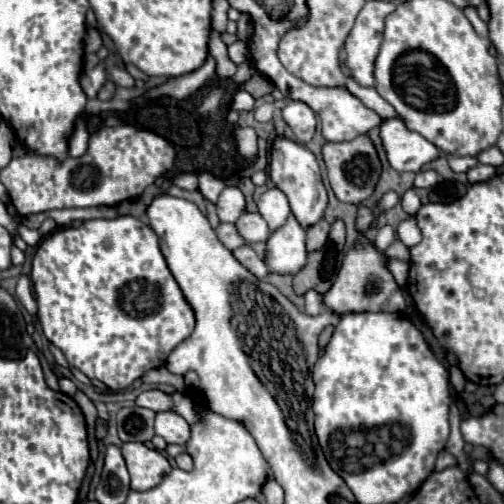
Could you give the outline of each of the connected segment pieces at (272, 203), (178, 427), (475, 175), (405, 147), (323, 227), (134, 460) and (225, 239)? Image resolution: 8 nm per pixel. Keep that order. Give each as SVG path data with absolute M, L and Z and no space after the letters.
M278 188L266 190L258 200L258 212L264 216L264 220L268 222L272 230L280 228L290 216L290 204L288 204L286 194Z
M158 412L156 434L168 444L186 444L190 440L190 424L176 412Z
M478 164L476 168L472 168L472 170L470 170L470 178L468 178L468 182L470 182L470 184L476 184L476 182L486 182L486 180L490 180L494 174L496 174L496 170L494 170L492 166Z
M384 118L380 138L390 166L400 172L418 172L440 154L426 138L406 130L400 118Z
M322 218L320 222L312 224L312 226L306 230L306 234L308 234L306 248L308 248L308 252L322 248L322 246L326 244L326 240L328 240L328 232L330 232L330 224L328 224L328 220Z
M142 442L122 444L122 456L132 478L132 490L138 492L146 492L158 486L162 478L172 470L168 458L164 458L158 450L148 448Z
M220 224L218 230L216 230L216 234L218 234L220 242L222 242L228 250L236 250L236 248L240 248L240 246L246 244L246 240L240 236L236 224Z

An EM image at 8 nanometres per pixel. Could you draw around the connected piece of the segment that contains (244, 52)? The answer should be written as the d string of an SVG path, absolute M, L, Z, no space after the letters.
M236 40L234 44L228 46L228 58L234 62L234 64L242 64L248 60L248 44L242 42L242 40Z

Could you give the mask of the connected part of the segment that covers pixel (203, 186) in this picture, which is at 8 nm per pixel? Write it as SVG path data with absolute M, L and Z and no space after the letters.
M202 172L200 174L200 186L198 186L198 190L202 192L202 196L206 200L210 200L212 204L216 204L220 192L224 190L224 182L218 180L218 178L214 178L214 176L210 176L208 172Z

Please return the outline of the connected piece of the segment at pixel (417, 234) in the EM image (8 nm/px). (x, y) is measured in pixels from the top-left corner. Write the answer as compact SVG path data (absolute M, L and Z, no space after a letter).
M408 218L408 220L404 220L400 226L398 226L398 238L410 248L410 246L414 246L414 244L418 244L420 240L422 240L422 232L420 232L420 228L418 228L418 224L416 224L416 218Z

